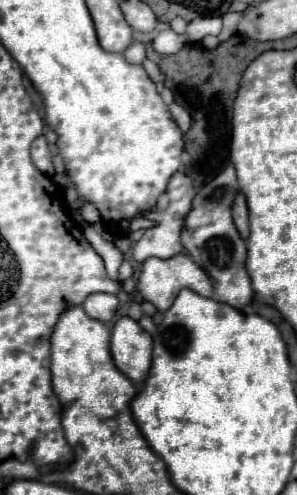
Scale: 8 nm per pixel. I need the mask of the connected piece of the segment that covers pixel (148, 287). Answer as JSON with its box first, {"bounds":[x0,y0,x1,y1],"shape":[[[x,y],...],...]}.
{"bounds":[138,253,214,311],"shape":[[[176,253],[166,261],[158,257],[150,257],[142,263],[142,271],[138,277],[138,291],[146,301],[154,303],[158,311],[166,311],[176,299],[176,295],[180,293],[180,289],[192,289],[202,297],[212,297],[214,293],[214,287],[210,285],[210,277],[206,277],[206,271],[198,263],[194,263],[192,257],[186,253]]]}

